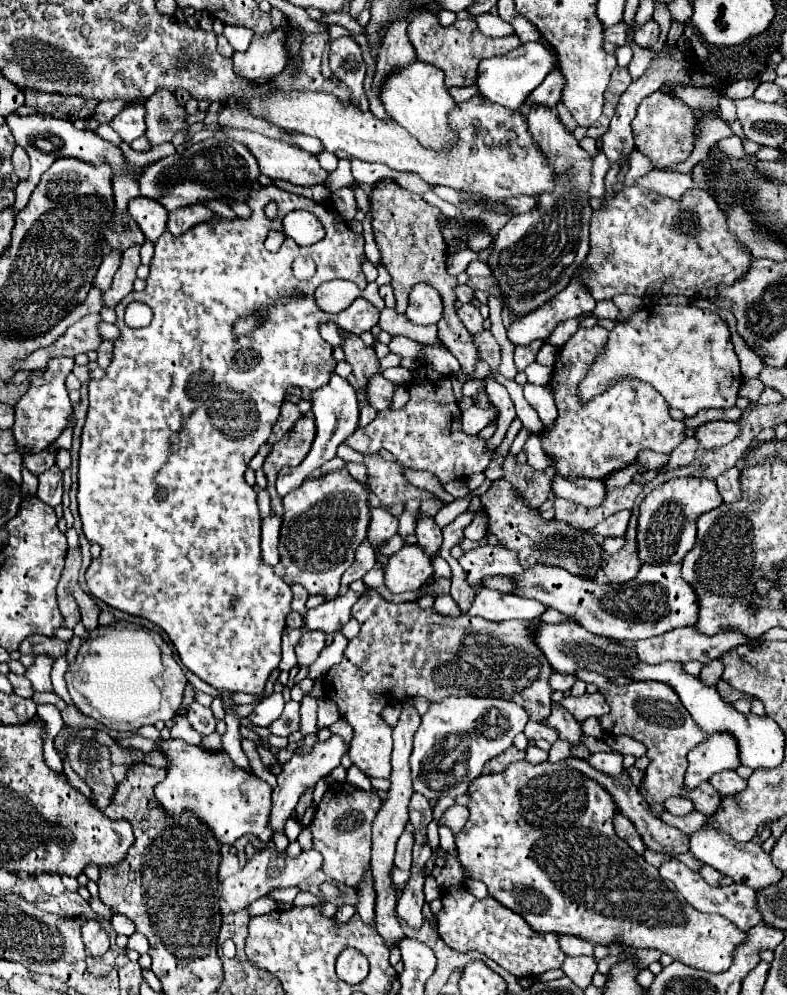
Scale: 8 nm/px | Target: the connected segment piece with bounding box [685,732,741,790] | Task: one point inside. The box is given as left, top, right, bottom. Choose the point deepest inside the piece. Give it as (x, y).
(717, 753)

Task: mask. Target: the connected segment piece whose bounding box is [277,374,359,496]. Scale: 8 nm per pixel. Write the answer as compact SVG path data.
M333 374L327 386L323 386L323 388L319 388L319 390L313 392L311 404L313 404L313 416L315 416L315 426L317 426L317 434L315 434L313 446L311 446L307 458L299 466L295 466L295 468L285 466L279 472L279 476L277 476L277 494L279 496L285 496L291 490L299 488L303 484L303 480L309 478L309 476L313 476L319 466L323 466L327 460L335 458L337 446L341 442L345 442L357 430L357 422L359 422L359 400L357 400L357 392L349 384L349 380Z

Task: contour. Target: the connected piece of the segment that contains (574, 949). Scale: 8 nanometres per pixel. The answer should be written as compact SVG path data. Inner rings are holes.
M559 936L559 938L561 938L561 948L565 950L567 956L579 956L579 954L593 956L594 954L594 945L591 942L585 942L575 936Z

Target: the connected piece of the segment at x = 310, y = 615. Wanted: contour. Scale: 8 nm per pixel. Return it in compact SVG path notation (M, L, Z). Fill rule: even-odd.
M347 590L345 594L339 594L335 600L329 600L313 610L307 610L303 628L305 630L321 630L325 634L337 632L345 622L351 618L351 606L359 600L361 594Z

